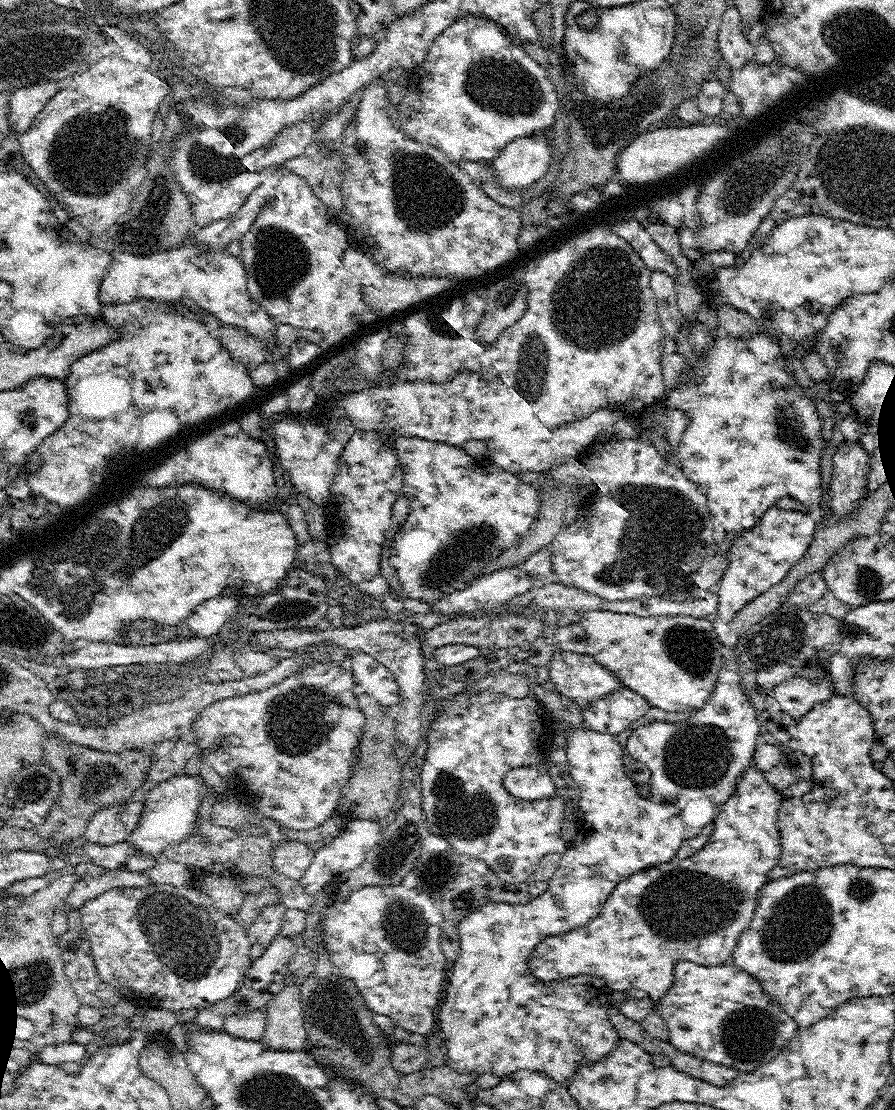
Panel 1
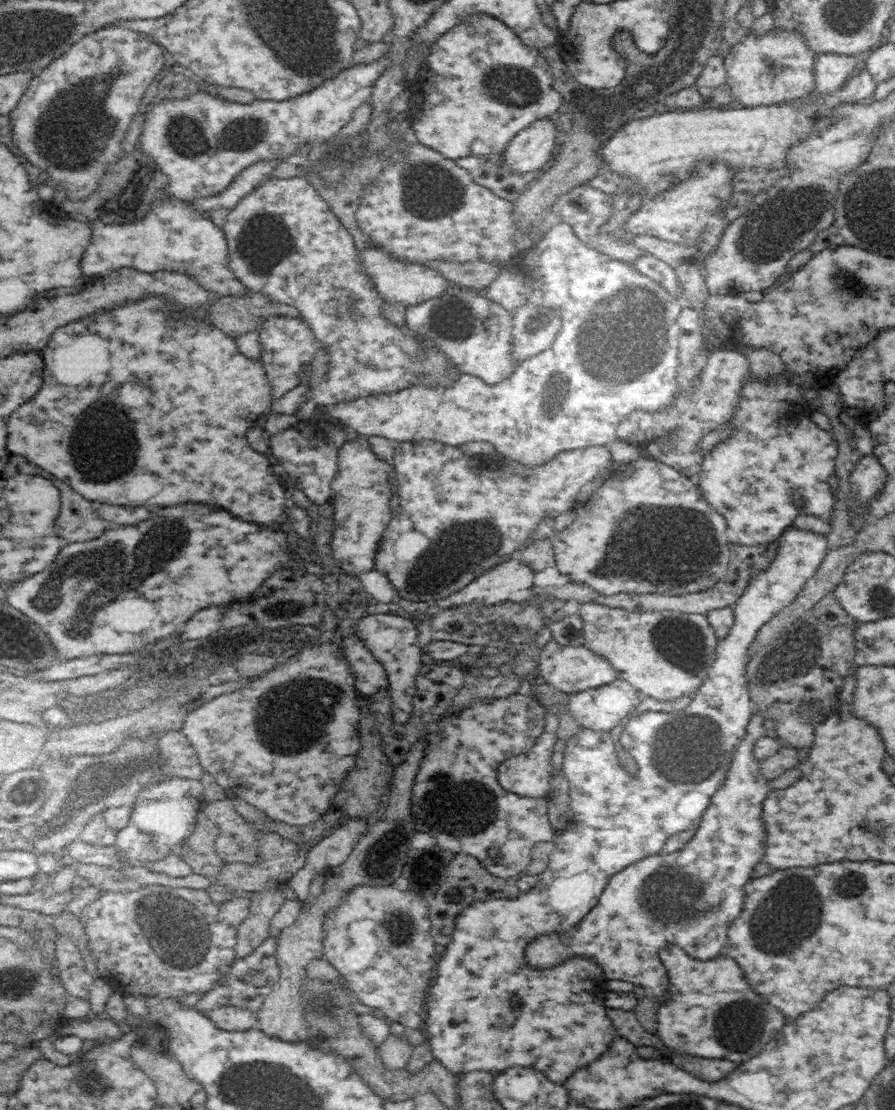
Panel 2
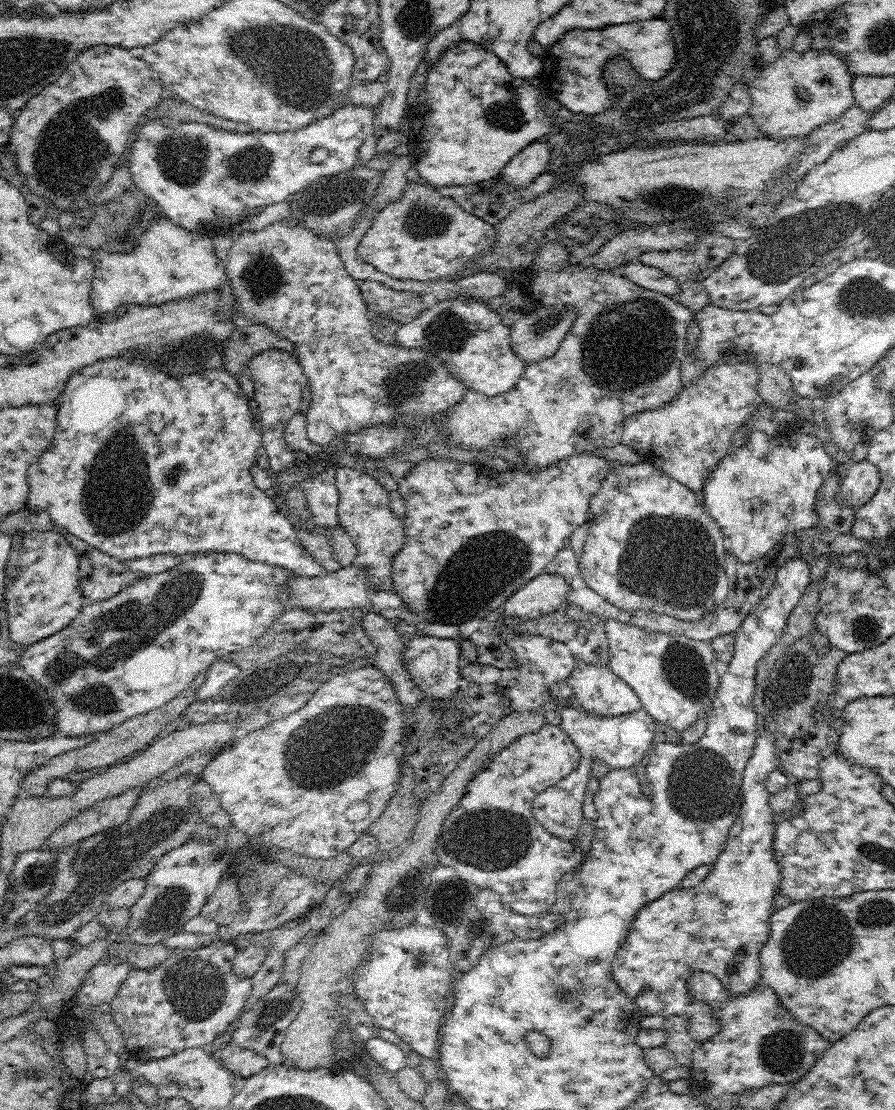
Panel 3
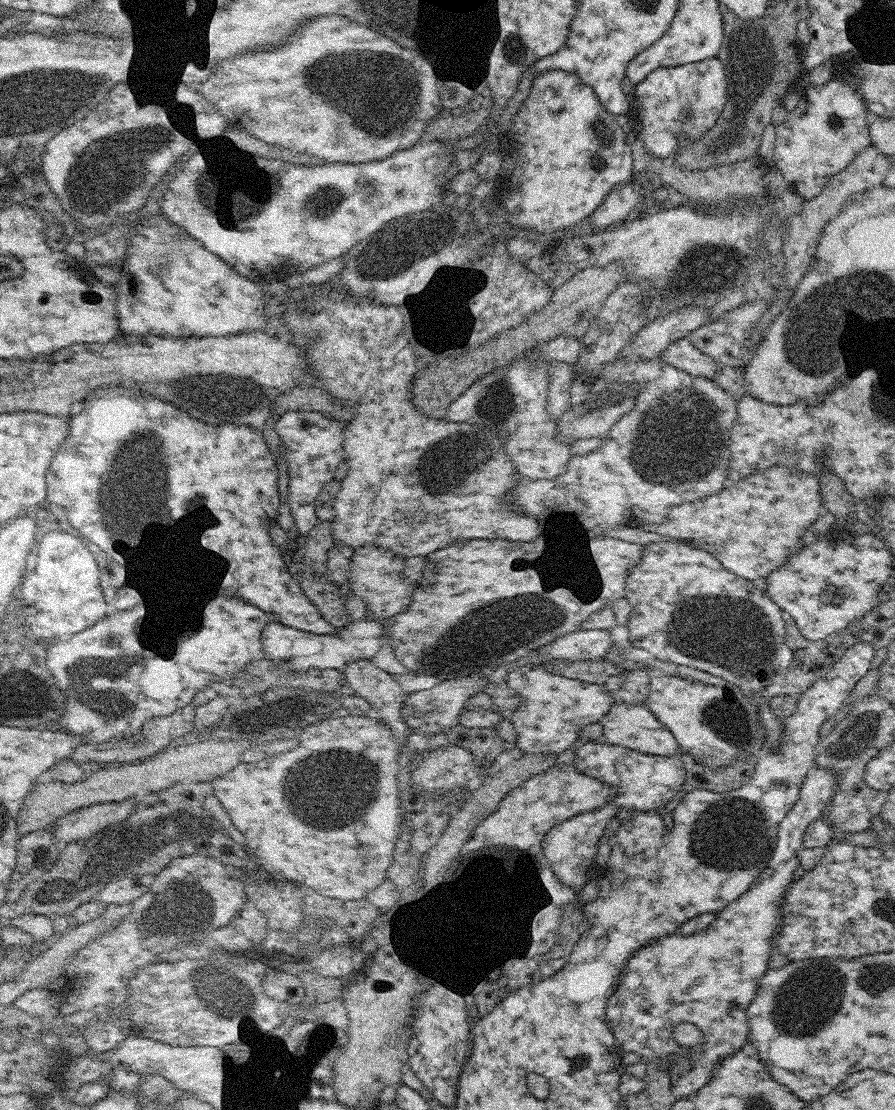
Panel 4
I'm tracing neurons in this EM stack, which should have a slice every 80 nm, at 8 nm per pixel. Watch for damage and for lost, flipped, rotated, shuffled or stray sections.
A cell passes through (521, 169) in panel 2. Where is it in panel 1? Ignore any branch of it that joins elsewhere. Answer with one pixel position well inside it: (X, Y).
(526, 161)

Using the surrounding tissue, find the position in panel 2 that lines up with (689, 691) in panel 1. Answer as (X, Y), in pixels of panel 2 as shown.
(681, 685)

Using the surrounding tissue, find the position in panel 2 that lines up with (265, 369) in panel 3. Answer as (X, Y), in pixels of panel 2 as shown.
(271, 336)

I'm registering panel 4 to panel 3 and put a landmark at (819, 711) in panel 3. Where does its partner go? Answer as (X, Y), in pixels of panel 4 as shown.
(878, 768)

